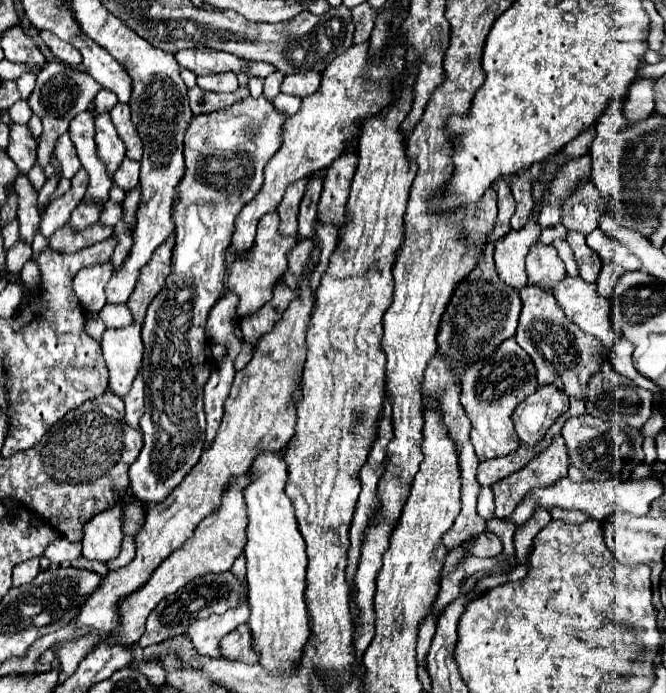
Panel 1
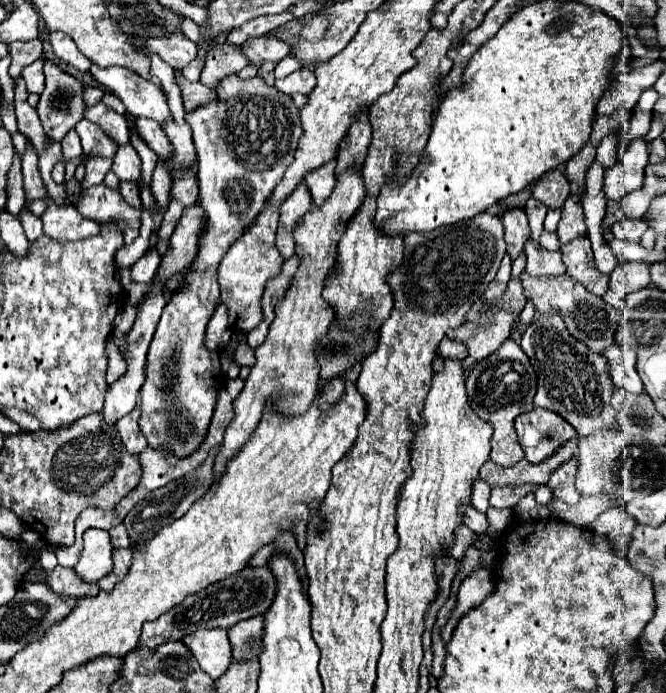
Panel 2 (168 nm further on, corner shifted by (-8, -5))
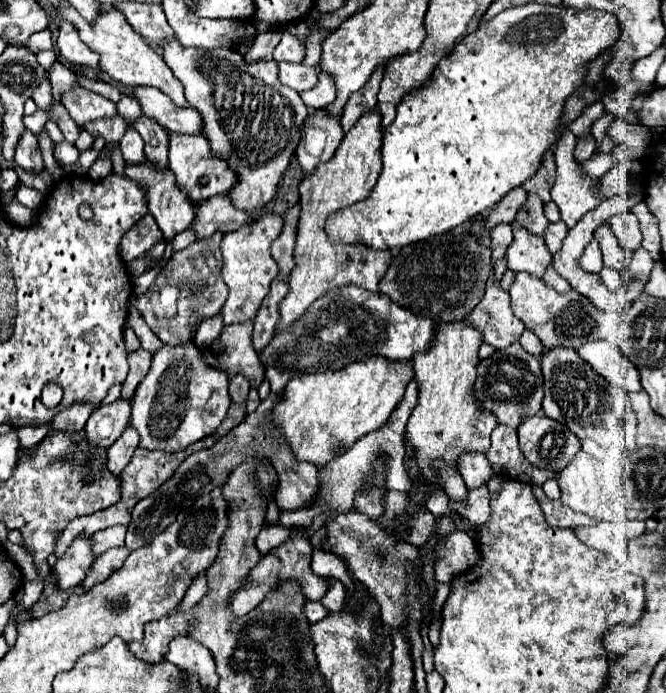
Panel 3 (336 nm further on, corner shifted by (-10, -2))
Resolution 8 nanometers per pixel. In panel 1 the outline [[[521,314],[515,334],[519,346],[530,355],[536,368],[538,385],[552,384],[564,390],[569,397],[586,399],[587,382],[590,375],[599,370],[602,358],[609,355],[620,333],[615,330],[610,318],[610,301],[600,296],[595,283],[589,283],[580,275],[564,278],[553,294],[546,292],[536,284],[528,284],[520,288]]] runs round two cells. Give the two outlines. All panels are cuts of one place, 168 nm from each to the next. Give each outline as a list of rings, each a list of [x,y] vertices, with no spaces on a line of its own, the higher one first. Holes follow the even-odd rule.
[[[580,275],[574,277],[567,276],[553,291],[553,296],[571,322],[578,325],[585,334],[596,338],[598,343],[605,348],[605,351],[612,350],[620,333],[615,330],[611,322],[609,298],[598,294],[595,283],[586,282],[583,278],[580,278]]]
[[[528,284],[520,288],[519,296],[522,308],[515,337],[534,361],[538,385],[552,384],[564,390],[569,397],[585,400],[590,375],[599,370],[600,361],[609,355],[609,351],[571,322],[553,294],[542,287]]]

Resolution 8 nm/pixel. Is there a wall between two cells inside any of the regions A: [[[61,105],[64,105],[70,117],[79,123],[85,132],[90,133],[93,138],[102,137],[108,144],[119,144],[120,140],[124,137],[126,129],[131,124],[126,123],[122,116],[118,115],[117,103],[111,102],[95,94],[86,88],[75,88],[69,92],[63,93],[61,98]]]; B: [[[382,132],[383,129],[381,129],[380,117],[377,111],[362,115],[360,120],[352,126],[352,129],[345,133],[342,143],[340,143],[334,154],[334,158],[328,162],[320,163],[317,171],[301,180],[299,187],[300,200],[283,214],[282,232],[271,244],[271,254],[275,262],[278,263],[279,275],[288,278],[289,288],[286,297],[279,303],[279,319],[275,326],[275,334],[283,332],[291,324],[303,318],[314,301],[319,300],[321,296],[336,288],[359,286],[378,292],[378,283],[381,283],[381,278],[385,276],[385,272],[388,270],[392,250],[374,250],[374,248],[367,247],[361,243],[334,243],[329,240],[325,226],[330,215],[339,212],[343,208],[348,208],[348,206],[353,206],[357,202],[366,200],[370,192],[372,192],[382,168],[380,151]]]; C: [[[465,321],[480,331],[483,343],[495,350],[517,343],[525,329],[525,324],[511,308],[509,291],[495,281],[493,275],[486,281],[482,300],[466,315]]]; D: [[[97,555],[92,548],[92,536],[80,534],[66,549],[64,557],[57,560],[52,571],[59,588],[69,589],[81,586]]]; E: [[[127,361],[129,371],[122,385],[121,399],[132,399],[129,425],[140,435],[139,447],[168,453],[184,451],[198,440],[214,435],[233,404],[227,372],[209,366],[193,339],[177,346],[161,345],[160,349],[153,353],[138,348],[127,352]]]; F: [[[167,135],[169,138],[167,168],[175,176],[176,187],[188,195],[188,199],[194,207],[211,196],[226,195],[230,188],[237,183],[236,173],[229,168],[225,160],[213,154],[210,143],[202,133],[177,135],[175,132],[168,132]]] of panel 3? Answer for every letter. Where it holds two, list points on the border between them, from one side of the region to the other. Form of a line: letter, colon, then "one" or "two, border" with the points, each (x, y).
A: two, border (117, 115), (94, 119), (82, 127)
B: two, border (299, 200), (300, 207), (292, 252), (294, 264), (288, 273), (288, 277)
C: one
D: one
E: two, border (152, 353), (148, 370), (135, 387), (132, 399)
F: one

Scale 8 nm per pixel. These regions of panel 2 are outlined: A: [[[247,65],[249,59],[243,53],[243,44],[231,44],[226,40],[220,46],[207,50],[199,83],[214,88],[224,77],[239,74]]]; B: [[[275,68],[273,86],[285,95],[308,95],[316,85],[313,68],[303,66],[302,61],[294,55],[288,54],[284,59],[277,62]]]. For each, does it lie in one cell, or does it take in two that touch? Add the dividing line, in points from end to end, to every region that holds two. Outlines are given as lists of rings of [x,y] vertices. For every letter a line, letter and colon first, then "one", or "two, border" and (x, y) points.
A: one
B: two, border (302, 65), (298, 70), (275, 78)

